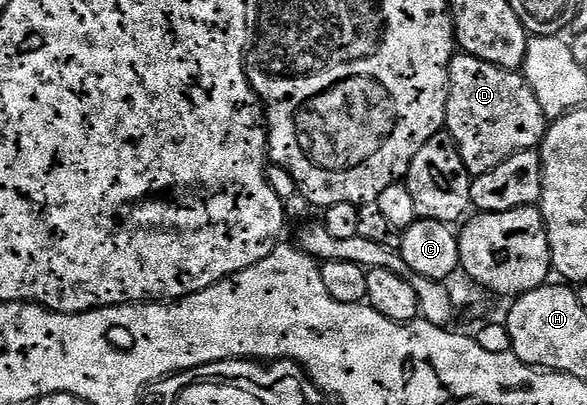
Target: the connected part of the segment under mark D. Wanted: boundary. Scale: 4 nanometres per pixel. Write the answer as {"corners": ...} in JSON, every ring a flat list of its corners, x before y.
{"corners":[[457,54,451,59,449,66,449,102,447,103,446,132,457,142,461,158,465,166,471,171,472,177,485,174,493,170,493,166,501,166,505,158,518,152,530,152,538,149,547,137,549,121,537,102,537,94,523,77,522,71,510,72,504,68,493,66,476,56]]}

